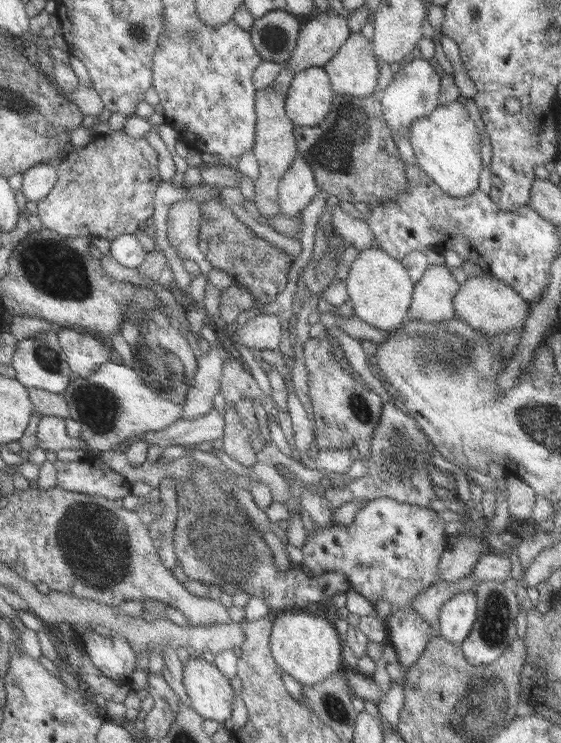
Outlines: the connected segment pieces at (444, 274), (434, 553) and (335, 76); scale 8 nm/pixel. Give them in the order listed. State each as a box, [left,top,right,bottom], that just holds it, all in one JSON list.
[[406,266,459,324],[299,497,449,670],[322,32,377,98]]

